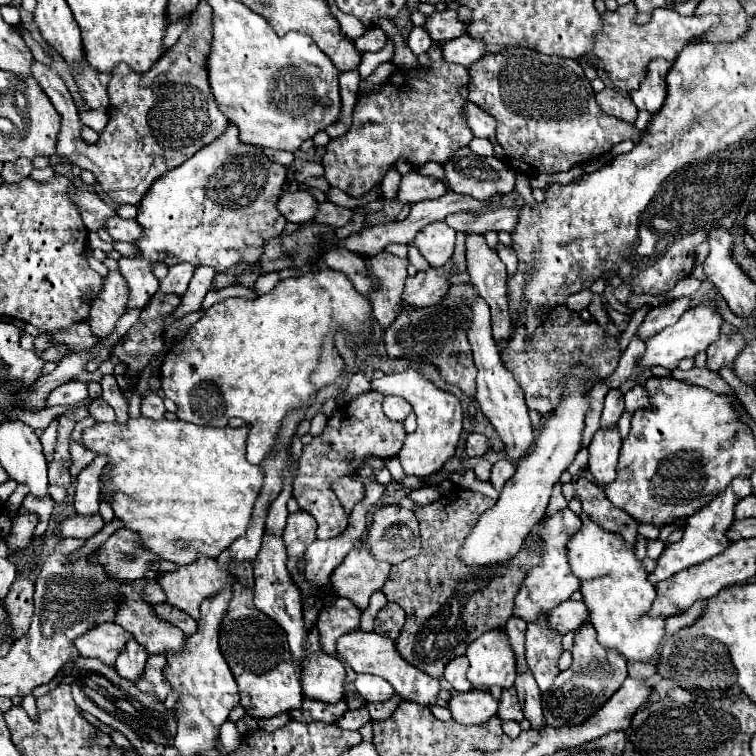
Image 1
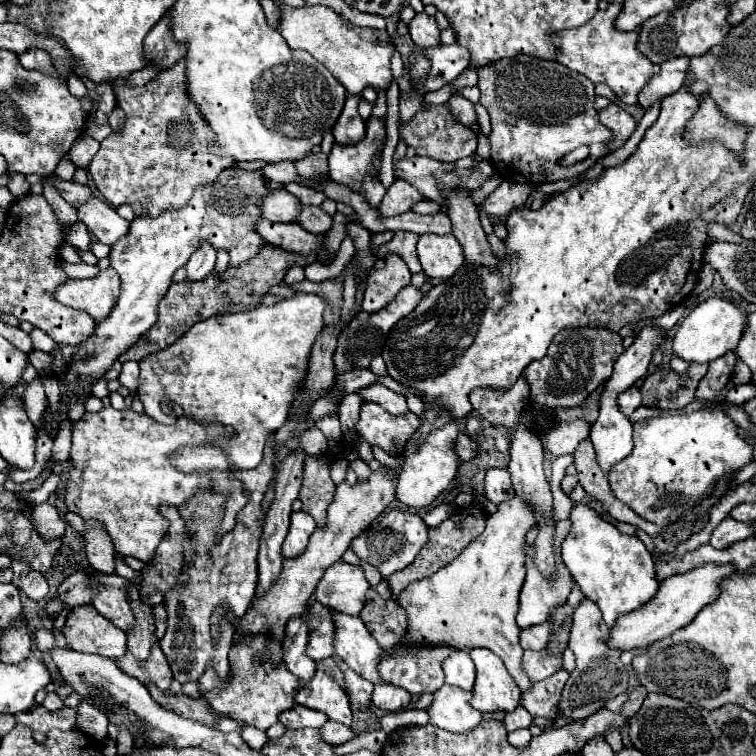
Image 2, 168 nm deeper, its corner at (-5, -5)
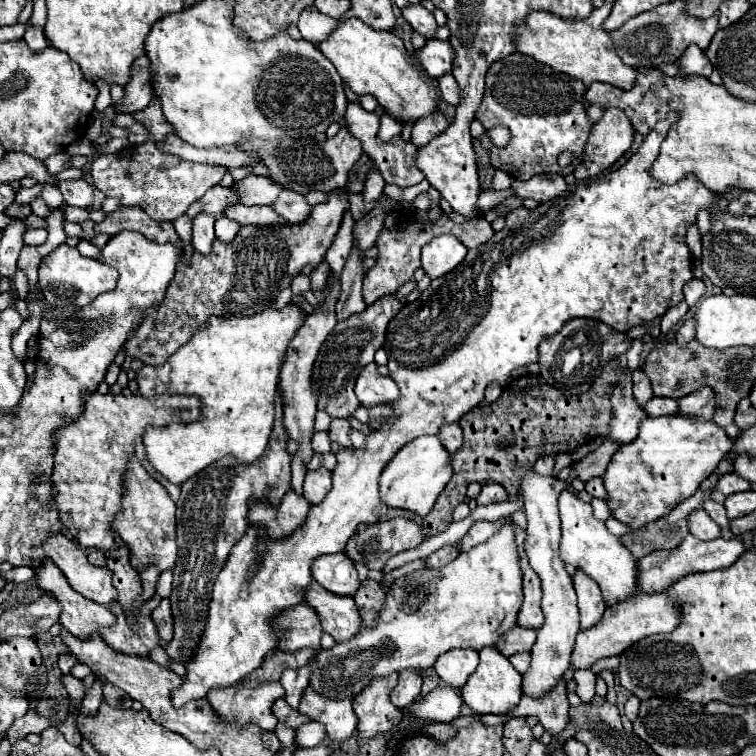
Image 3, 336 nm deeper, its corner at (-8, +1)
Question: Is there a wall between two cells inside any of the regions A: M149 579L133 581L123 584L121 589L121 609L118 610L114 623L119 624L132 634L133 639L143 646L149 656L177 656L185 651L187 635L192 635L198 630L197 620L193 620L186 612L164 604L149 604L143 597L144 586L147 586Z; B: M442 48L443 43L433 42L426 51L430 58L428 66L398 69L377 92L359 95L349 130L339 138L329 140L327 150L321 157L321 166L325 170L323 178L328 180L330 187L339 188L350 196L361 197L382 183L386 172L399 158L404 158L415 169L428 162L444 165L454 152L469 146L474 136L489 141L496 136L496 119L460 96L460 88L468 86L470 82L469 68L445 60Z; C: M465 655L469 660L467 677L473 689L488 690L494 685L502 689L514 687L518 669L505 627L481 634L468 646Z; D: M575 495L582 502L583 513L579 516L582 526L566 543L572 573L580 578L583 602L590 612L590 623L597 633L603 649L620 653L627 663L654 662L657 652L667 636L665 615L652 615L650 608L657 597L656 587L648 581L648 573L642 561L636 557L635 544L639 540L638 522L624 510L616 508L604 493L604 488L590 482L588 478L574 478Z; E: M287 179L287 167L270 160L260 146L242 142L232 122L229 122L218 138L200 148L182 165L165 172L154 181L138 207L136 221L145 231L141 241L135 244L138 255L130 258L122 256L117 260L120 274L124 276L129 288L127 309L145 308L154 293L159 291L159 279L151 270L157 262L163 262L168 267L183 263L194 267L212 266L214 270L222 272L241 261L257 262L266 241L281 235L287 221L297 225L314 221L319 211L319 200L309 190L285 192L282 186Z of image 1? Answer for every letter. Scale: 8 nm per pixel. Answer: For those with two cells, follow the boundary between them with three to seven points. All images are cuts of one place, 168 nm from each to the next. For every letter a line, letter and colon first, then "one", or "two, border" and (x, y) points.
A: two, border (155, 605), (154, 610), (159, 615), (187, 634)
B: two, border (467, 102), (464, 106), (464, 115), (469, 129), (474, 135)
C: one
D: two, border (583, 513), (610, 532), (618, 534), (629, 546), (633, 547)
E: two, border (284, 191), (277, 199), (276, 207), (287, 220)

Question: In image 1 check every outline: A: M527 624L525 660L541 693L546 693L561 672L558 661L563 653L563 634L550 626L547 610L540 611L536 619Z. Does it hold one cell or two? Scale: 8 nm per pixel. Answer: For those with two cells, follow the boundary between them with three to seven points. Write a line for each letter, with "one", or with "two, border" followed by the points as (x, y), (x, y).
A: one

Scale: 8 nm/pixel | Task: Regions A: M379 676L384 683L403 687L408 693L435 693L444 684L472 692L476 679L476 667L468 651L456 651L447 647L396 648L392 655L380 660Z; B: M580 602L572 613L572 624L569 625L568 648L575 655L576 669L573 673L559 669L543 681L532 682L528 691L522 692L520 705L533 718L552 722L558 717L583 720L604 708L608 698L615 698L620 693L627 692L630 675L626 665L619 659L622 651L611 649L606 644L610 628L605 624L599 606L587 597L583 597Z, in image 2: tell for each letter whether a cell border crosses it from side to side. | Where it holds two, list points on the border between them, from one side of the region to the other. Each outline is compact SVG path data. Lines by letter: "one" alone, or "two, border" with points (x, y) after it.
A: two, border (453, 650), (441, 664), (445, 683)
B: two, border (570, 673), (563, 685), (557, 705), (558, 716)

